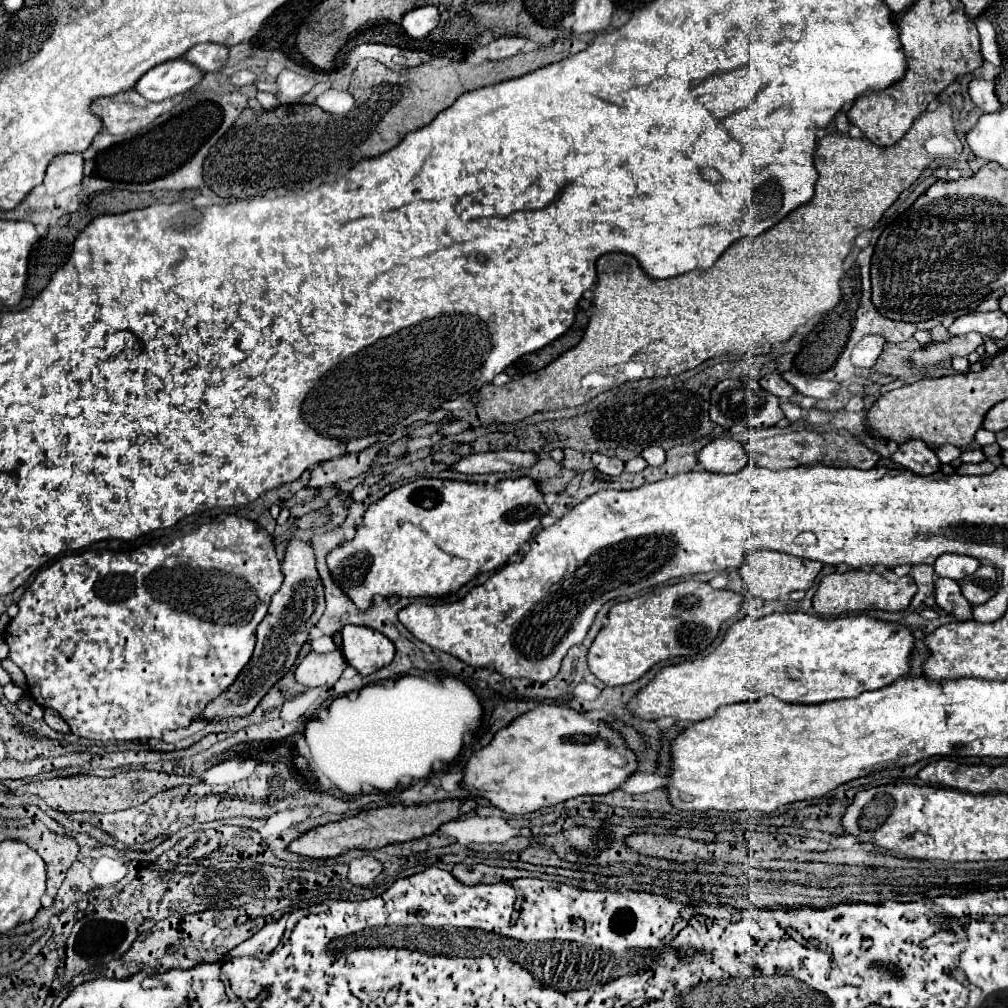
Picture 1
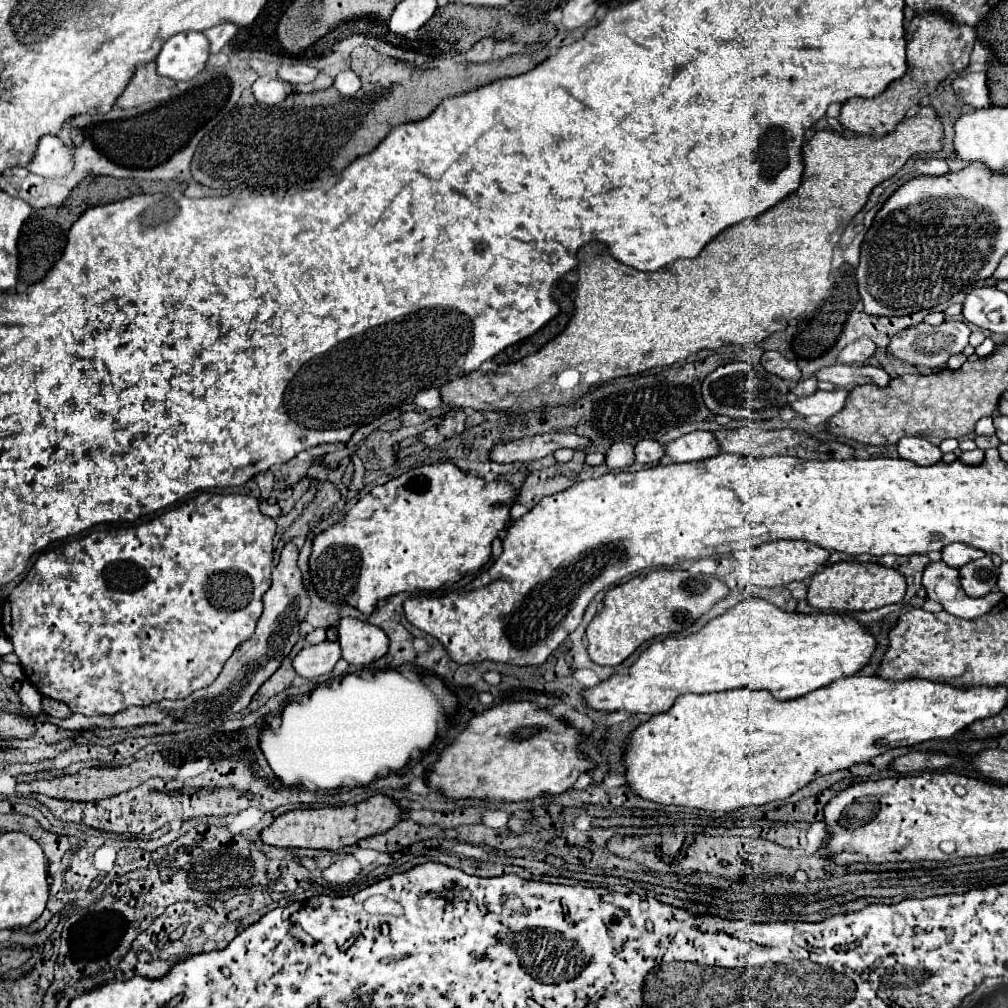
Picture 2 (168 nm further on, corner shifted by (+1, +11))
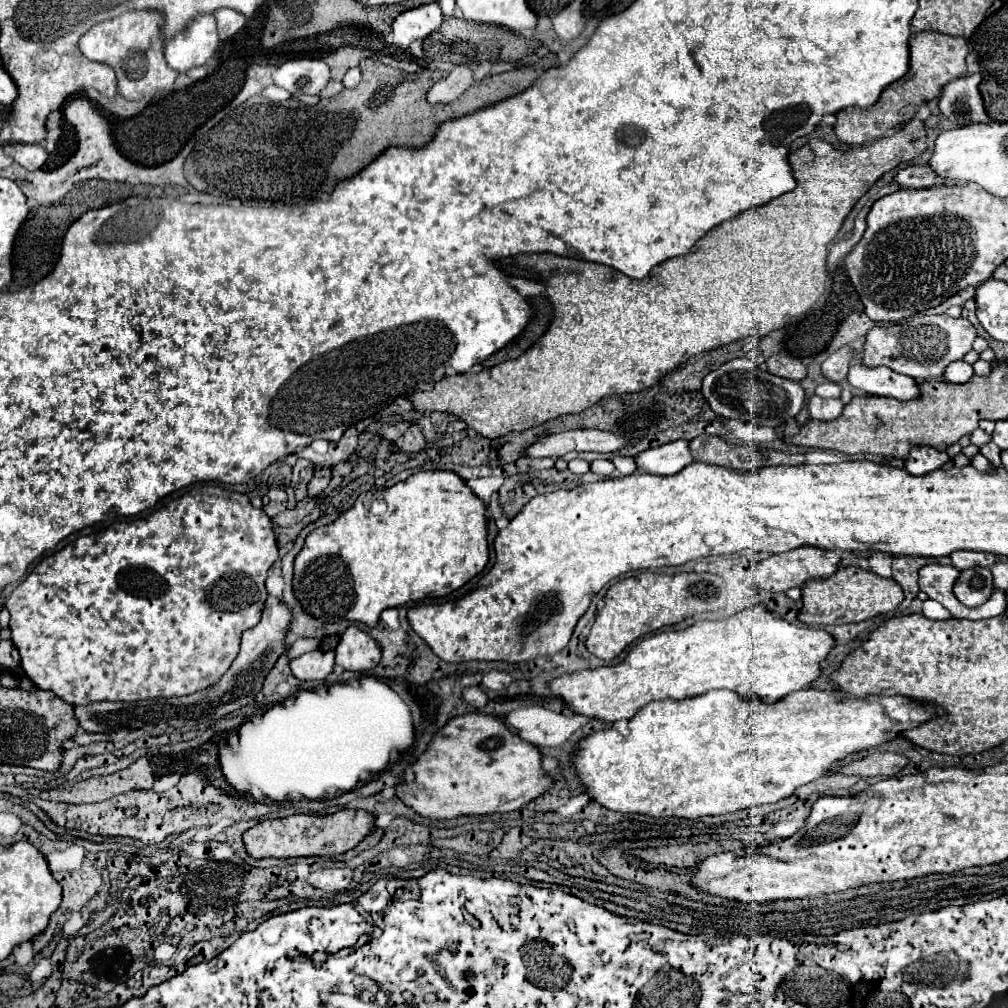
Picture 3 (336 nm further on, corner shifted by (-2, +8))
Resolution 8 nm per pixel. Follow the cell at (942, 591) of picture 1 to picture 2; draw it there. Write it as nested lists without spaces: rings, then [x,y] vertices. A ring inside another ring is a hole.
[[[944,561],[928,563],[924,569],[922,585],[928,591],[928,599],[938,601],[944,611],[960,619],[976,619],[988,613],[1005,594],[1001,591],[990,592],[980,598],[964,595],[964,589],[958,583],[958,569],[948,567]]]

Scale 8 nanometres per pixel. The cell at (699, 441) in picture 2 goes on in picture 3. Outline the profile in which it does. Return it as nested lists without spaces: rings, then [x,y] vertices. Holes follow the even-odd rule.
[[[675,440],[657,448],[649,448],[635,458],[637,470],[647,474],[661,474],[671,476],[675,472],[681,472],[687,464],[691,464],[691,454],[687,448],[687,440]]]

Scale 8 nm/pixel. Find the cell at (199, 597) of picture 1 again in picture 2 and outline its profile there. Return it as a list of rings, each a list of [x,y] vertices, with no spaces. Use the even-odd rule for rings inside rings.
[[[200,493],[182,505],[146,521],[140,525],[126,525],[110,531],[92,531],[80,539],[62,543],[56,549],[48,549],[38,555],[34,567],[24,581],[12,589],[2,607],[2,629],[14,645],[14,653],[20,659],[26,681],[36,685],[38,691],[50,699],[66,703],[72,713],[86,717],[92,715],[116,715],[128,707],[148,707],[162,699],[184,699],[190,693],[208,687],[234,653],[234,649],[254,635],[256,623],[262,613],[262,595],[272,585],[272,537],[276,531],[274,519],[266,517],[258,509],[258,499],[248,495],[222,495]]]

